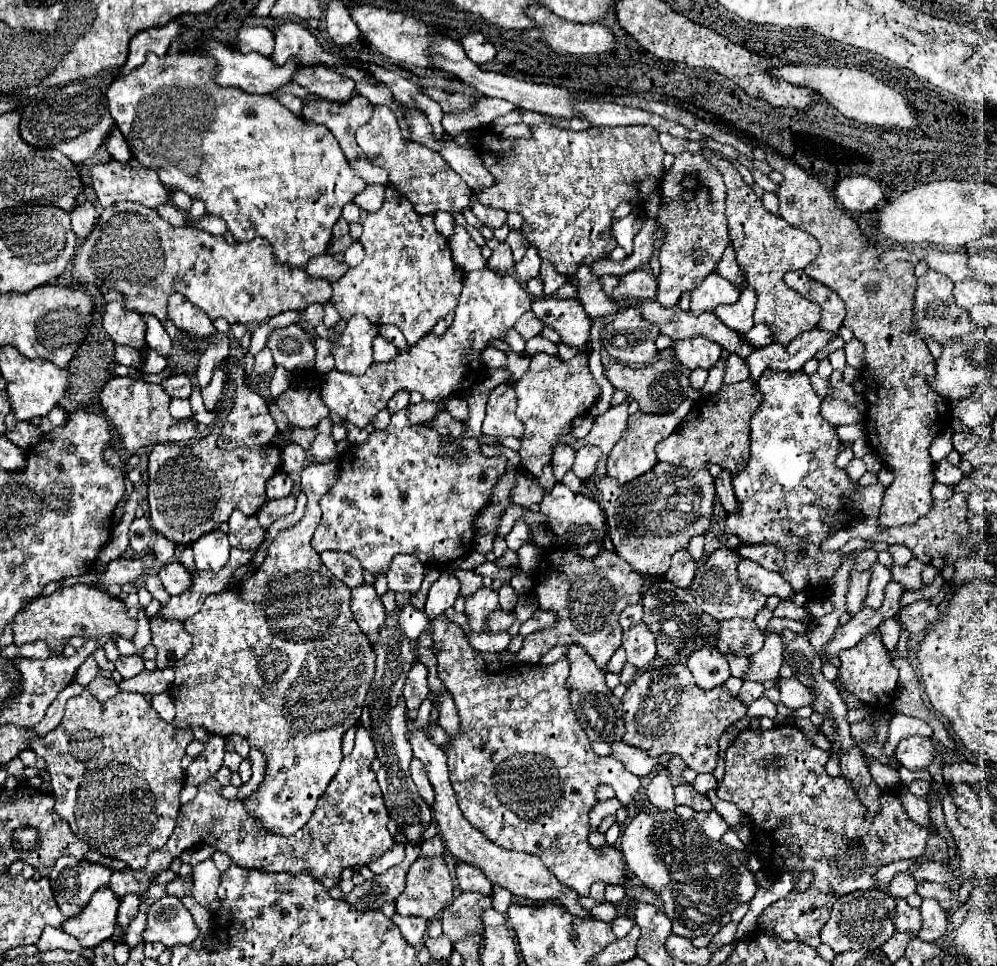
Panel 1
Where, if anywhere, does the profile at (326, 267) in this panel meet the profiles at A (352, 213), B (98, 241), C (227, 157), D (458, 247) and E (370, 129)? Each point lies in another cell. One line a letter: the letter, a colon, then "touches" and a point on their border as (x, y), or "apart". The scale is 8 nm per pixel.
A: apart
B: touches (314, 277)
C: touches (314, 256)
D: apart
E: apart

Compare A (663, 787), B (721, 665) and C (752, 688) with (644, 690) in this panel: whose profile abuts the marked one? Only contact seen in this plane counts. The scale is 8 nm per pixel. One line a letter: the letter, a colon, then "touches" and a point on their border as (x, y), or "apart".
A: touches (663, 752)
B: touches (696, 682)
C: touches (742, 702)

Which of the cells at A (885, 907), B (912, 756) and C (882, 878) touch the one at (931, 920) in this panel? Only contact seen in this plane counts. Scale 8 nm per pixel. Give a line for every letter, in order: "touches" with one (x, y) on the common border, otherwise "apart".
A: apart
B: apart
C: apart

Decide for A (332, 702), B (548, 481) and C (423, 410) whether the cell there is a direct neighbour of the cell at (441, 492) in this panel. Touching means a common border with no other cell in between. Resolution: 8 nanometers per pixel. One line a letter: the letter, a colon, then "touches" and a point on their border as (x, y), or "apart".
A: touches (320, 508)
B: apart
C: touches (411, 421)

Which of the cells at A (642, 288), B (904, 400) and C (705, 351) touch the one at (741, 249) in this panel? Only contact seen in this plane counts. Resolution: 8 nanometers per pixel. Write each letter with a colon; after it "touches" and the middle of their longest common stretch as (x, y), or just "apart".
A: apart
B: touches (807, 233)
C: apart

